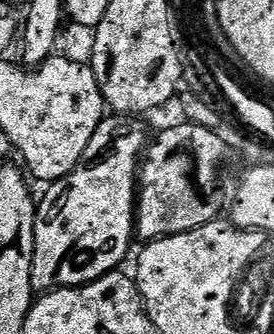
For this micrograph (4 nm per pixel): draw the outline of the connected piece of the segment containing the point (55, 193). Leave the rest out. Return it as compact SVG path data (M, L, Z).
M108 115L94 131L82 159L73 173L47 186L44 198L39 198L34 223L34 263L32 287L43 295L54 289L71 289L89 285L108 273L119 270L128 257L128 248L136 232L136 202L138 174L150 133L144 130L143 120L132 115Z

